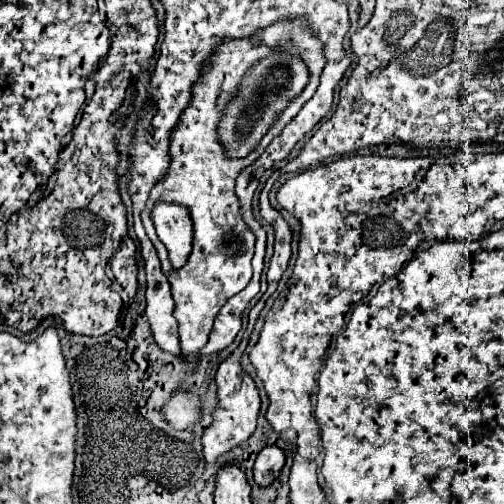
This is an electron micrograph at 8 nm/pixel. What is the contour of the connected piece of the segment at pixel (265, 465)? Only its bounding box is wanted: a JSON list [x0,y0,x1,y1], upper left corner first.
[253,446,285,486]

